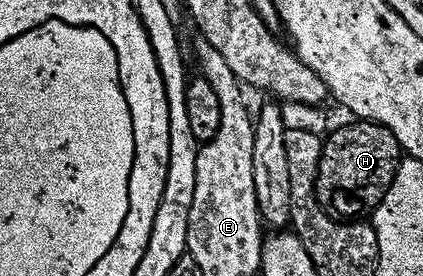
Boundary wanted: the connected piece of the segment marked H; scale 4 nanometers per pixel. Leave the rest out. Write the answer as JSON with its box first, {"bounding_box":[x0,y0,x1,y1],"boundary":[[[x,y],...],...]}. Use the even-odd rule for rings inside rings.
{"bounding_box":[314,121,404,221],"boundary":[[[349,121],[327,134],[314,178],[314,192],[321,207],[342,221],[358,221],[373,216],[388,193],[404,158],[396,137],[384,125],[369,121]]]}

